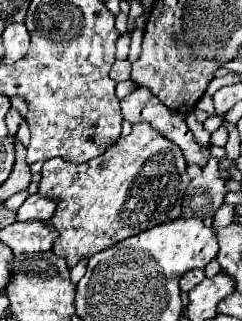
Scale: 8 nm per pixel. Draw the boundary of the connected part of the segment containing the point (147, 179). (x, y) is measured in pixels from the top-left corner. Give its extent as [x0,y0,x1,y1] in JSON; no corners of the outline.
[38,122,190,268]

